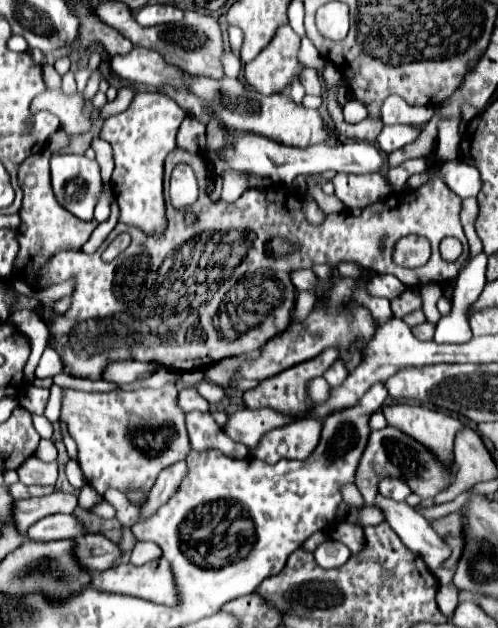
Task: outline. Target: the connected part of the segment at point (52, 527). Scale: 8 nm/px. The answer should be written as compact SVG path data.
M55 513L33 523L27 531L27 537L31 541L55 541L55 539L73 539L83 533L85 533L83 527L73 515Z

